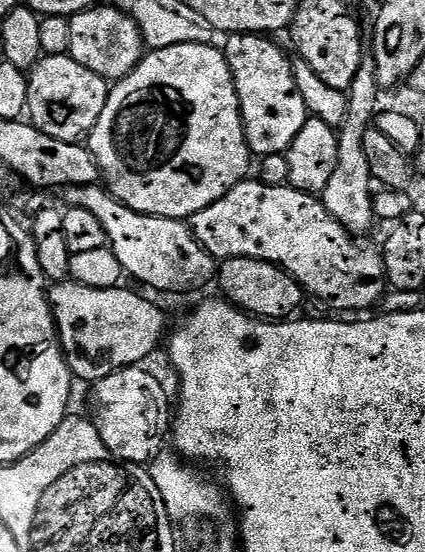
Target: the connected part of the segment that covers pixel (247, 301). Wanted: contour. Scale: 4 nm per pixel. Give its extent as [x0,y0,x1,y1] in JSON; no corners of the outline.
[216,258,304,320]

